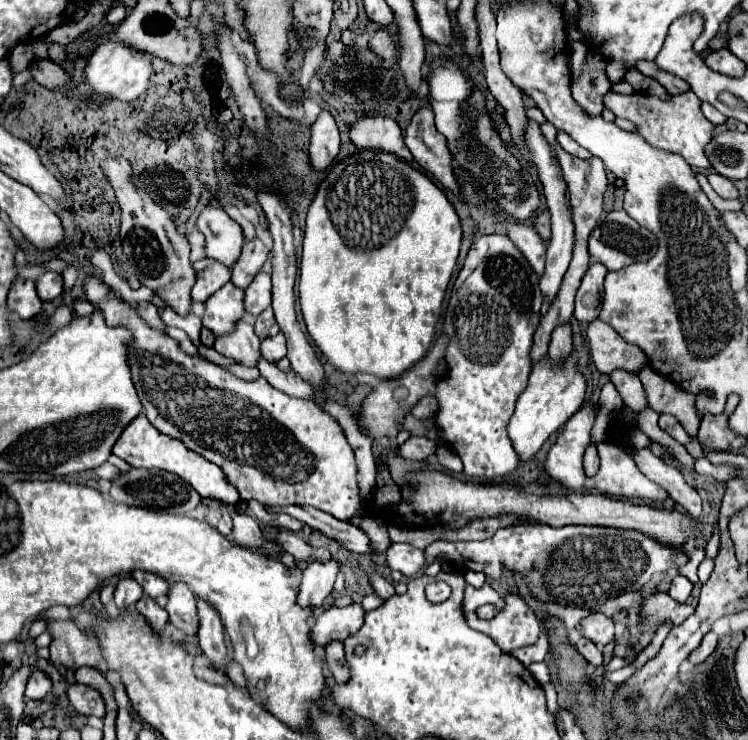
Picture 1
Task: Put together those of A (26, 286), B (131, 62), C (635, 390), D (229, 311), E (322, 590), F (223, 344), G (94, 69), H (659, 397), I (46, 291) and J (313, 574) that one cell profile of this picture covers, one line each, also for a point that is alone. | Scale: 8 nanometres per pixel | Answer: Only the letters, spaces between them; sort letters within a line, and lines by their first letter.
A
B G
C
D
E J
F
H
I

